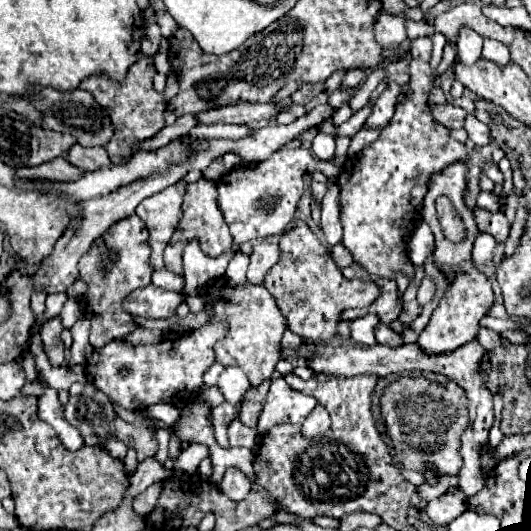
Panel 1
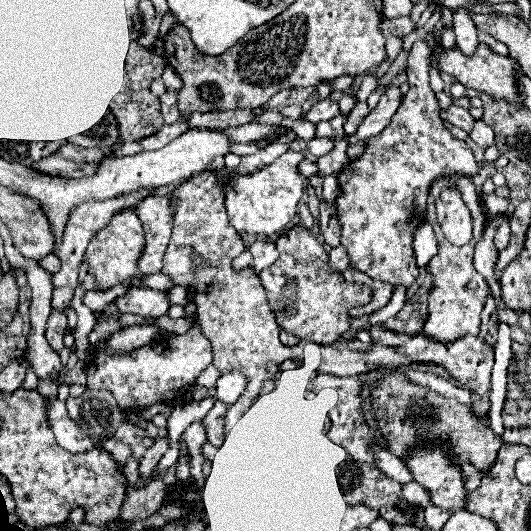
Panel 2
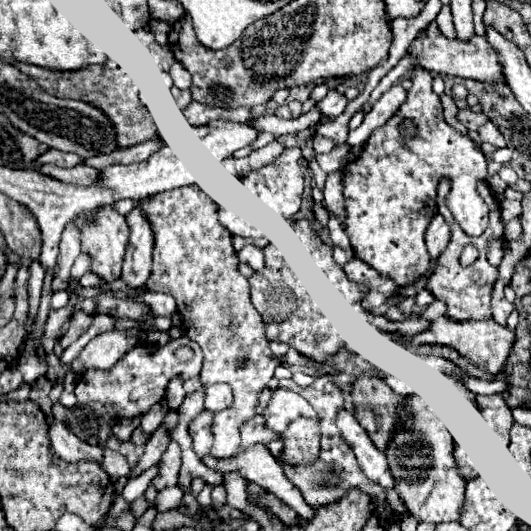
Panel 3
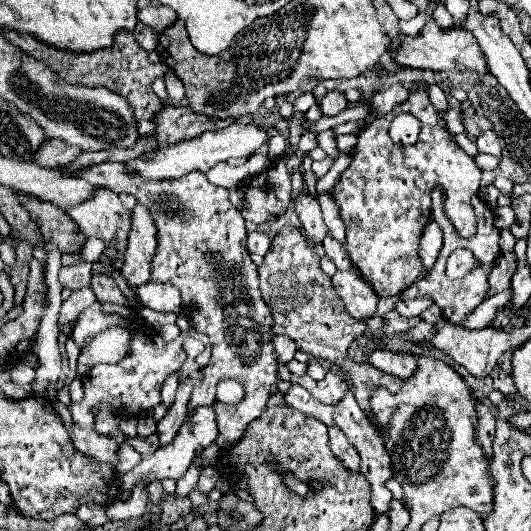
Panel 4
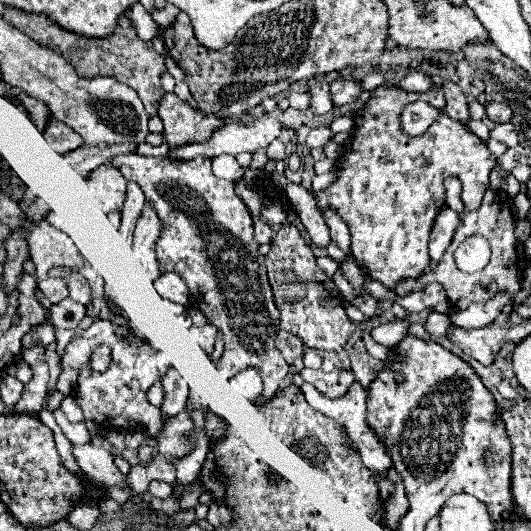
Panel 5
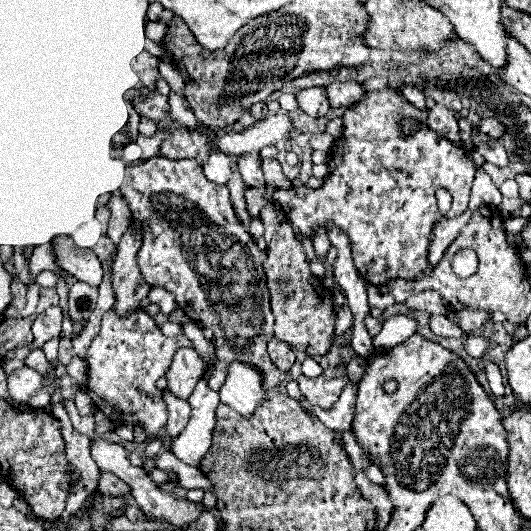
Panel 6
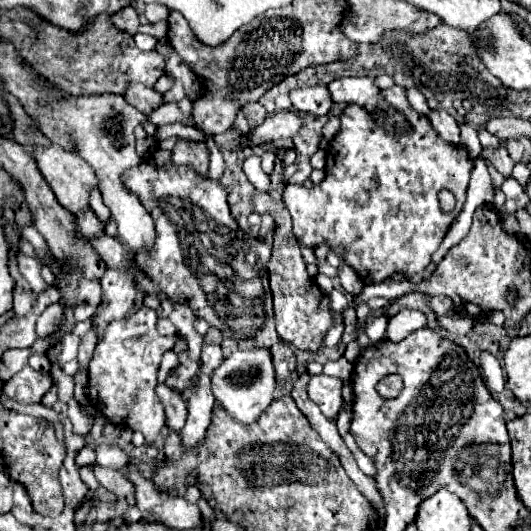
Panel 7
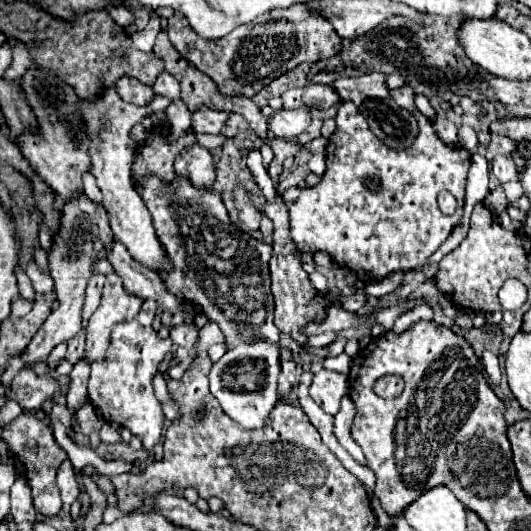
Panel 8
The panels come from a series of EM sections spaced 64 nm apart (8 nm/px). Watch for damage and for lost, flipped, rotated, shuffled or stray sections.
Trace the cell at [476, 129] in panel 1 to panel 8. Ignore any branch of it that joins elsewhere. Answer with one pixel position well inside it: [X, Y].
[506, 171]

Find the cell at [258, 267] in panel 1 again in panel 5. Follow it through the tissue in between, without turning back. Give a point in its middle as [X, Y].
[262, 230]

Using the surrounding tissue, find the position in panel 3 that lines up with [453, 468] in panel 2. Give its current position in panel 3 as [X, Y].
[441, 478]

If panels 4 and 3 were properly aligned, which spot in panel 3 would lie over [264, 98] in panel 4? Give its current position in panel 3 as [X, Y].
[270, 93]

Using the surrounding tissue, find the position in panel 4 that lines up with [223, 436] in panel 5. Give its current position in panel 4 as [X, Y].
[232, 428]

